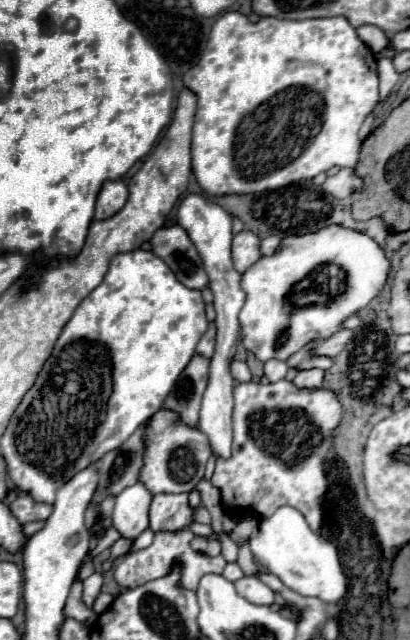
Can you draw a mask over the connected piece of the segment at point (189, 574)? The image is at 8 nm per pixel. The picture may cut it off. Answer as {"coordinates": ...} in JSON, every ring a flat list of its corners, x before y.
{"coordinates":[[179,530,179,532,157,532,155,534,155,540,149,548,145,550,133,550,129,552,115,568,115,580,121,588,125,590,131,590,131,588,137,588,137,586,143,586,145,582,151,582,151,580,157,580,157,578,163,578,167,574,171,574,173,566,179,564,181,566,181,580,179,580,179,586,181,588,187,588,187,590,197,590,199,586,199,580,205,576,205,574,221,574,227,560,219,554,219,556,205,556,203,552,195,552,189,542,195,538,195,534,191,530]]}

